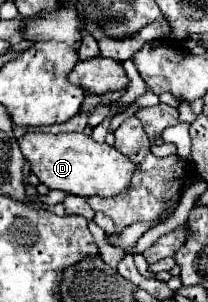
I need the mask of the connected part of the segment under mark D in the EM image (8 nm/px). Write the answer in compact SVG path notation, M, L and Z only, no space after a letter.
M28 130L18 138L18 146L24 154L24 160L30 164L30 170L38 180L50 190L62 190L76 196L116 196L128 188L134 164L108 144L98 144L90 136L78 134L46 134L38 130Z

